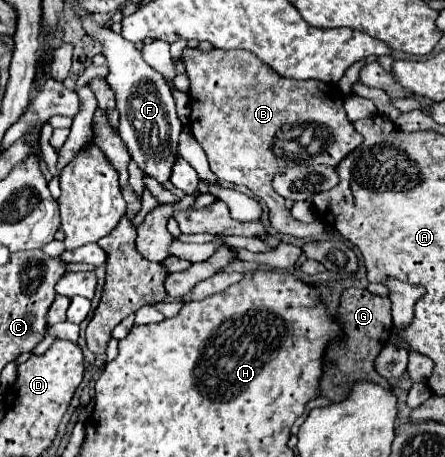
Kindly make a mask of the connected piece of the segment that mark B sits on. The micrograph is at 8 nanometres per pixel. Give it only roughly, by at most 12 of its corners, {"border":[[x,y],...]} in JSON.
{"border":[[186,47],[190,129],[218,181],[314,239],[270,183],[362,143],[340,89]]}

